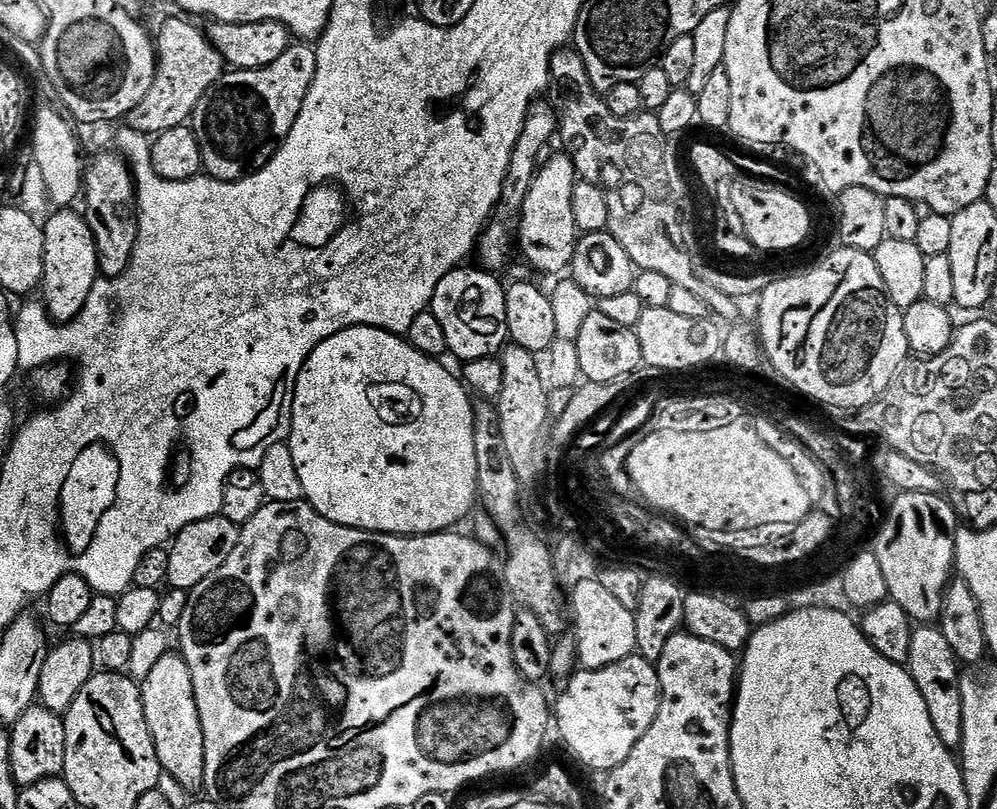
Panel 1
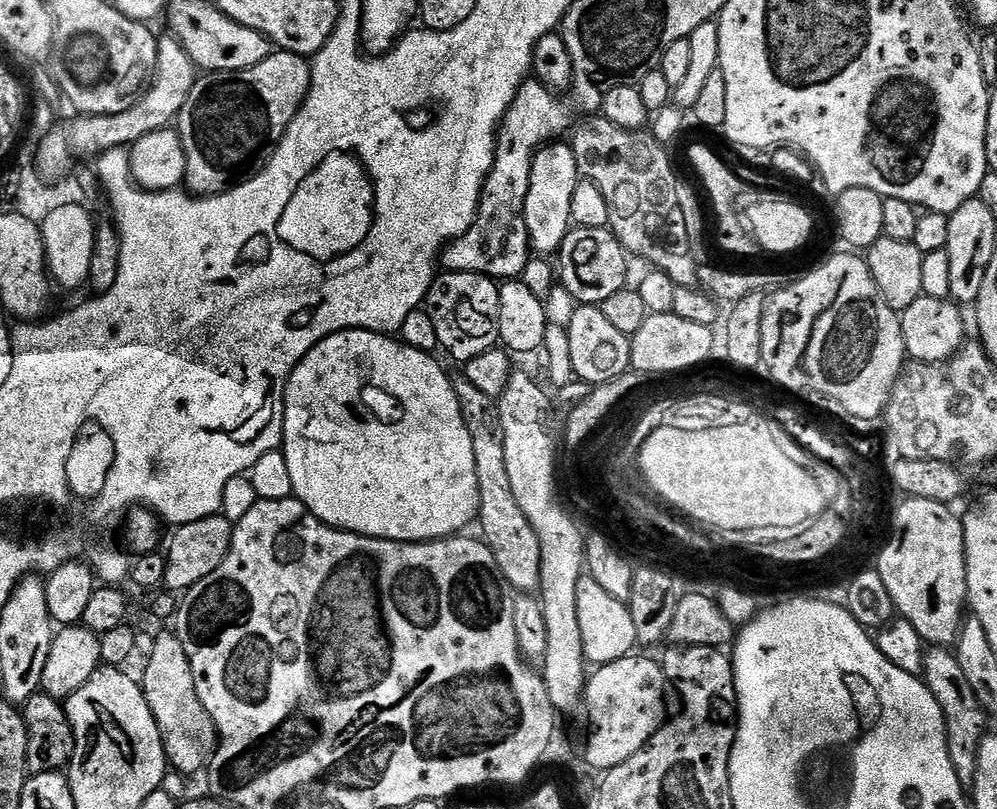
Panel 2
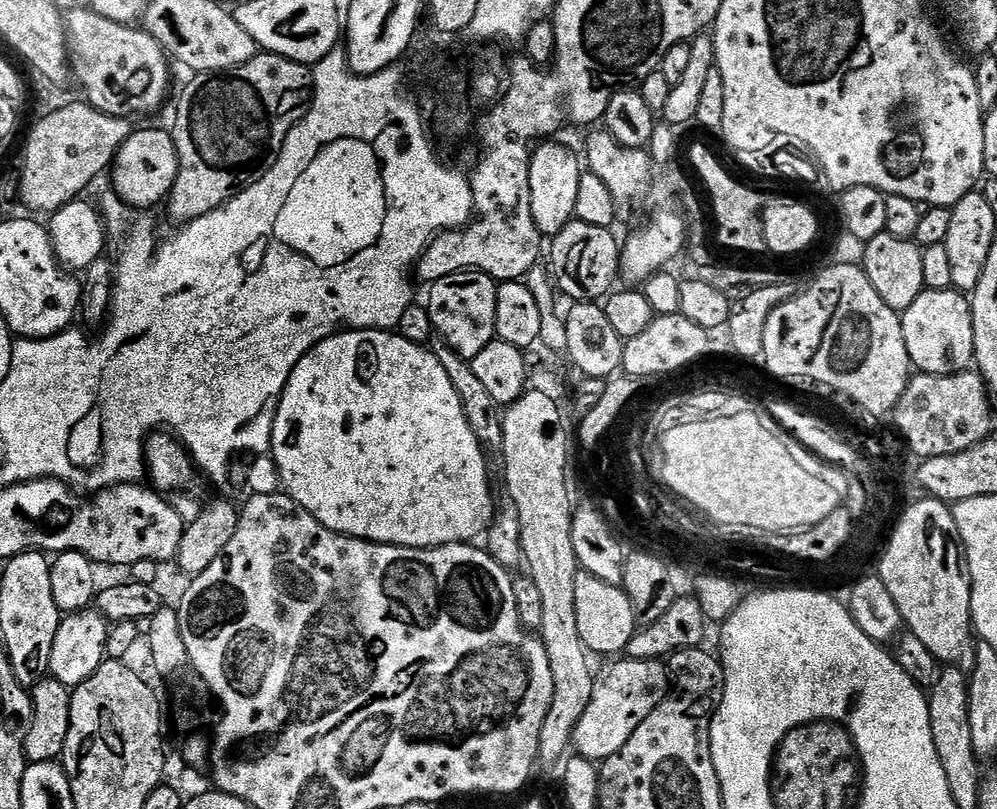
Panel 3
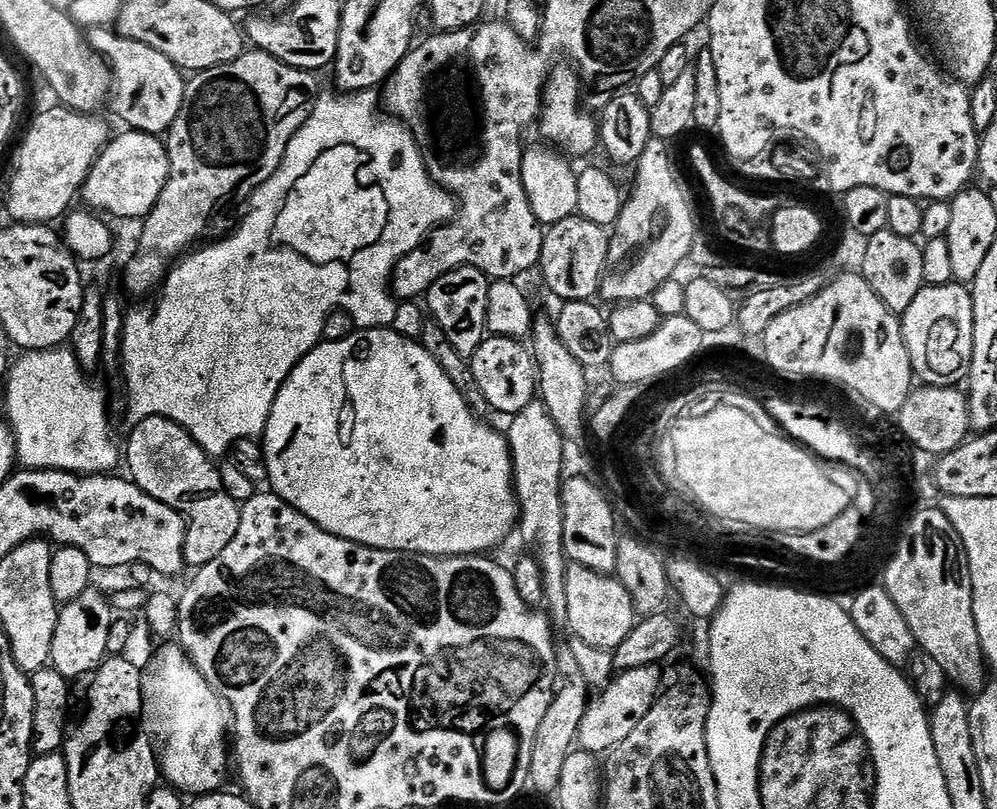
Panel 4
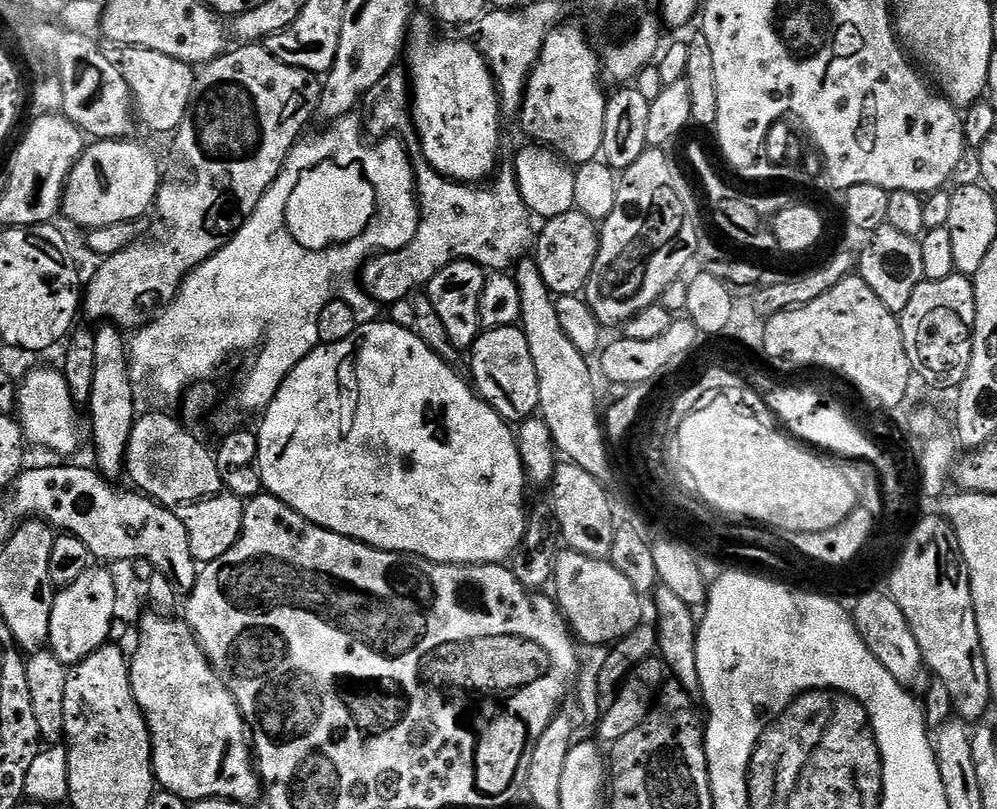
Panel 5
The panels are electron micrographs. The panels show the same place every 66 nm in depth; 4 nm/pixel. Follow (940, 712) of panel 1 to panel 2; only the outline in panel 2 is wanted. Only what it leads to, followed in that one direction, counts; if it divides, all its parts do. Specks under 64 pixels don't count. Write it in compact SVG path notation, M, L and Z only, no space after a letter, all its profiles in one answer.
M929 647L924 654L922 679L944 715L944 735L948 737L950 762L954 762L954 770L958 774L960 783L971 786L974 782L974 770L976 769L976 745L978 743L976 712L978 713L978 704L966 691L966 674L962 674L962 666L958 666L955 651L949 650L947 647Z

